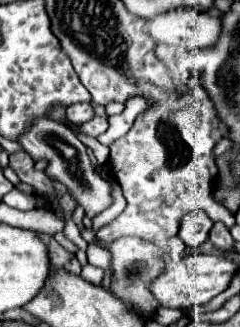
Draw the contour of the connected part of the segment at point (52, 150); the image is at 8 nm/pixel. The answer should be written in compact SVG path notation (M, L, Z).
M38 117L18 137L18 143L22 145L22 149L26 153L30 153L30 157L34 161L38 161L38 159L48 161L46 175L64 183L70 189L70 193L78 199L78 203L84 207L88 217L96 217L100 211L104 211L112 203L110 185L94 173L88 155L78 155L78 137L66 125L60 125L60 123L56 123L52 119L46 119L46 117Z

